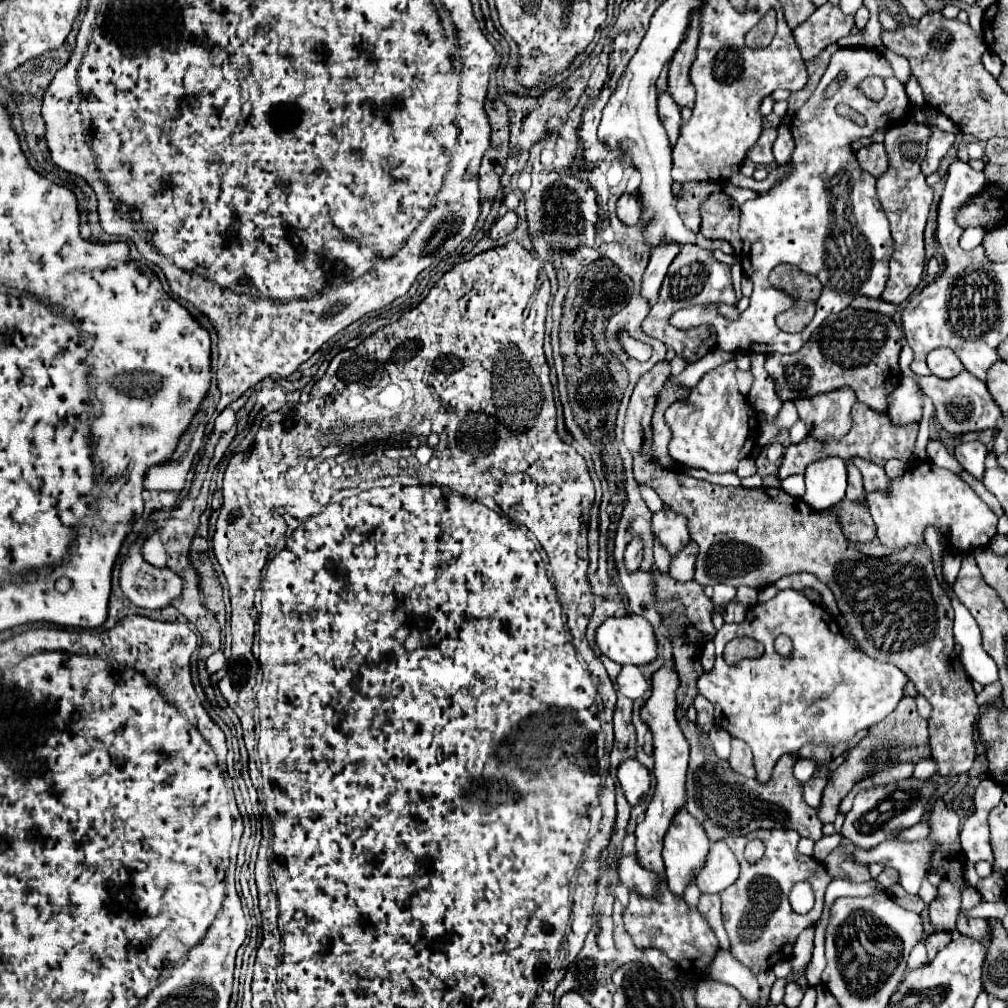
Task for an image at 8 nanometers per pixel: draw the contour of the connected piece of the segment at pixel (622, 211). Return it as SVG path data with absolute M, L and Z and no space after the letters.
M623 193L617 201L617 217L625 225L635 225L641 219L641 201L639 193Z

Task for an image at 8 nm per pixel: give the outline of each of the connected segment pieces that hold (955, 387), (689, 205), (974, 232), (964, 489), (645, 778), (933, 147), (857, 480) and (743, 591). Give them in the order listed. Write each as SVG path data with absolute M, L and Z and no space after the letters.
M903 345L899 355L899 367L903 377L911 377L917 381L917 385L921 387L921 391L933 399L935 403L935 417L941 423L941 427L949 433L949 435L965 435L971 431L985 431L985 429L997 429L997 421L1001 419L1001 409L997 407L997 403L993 401L987 385L983 381L979 381L977 377L973 377L971 373L963 371L961 375L953 377L953 379L937 379L935 375L931 377L919 377L915 375L909 366L909 362L913 360L913 351L907 345Z
M691 181L691 183L681 183L681 191L679 191L679 201L677 201L677 211L685 223L687 229L691 231L699 231L699 207L701 203L715 191L721 191L723 185L721 183L713 183L713 181Z
M969 227L969 229L965 229L965 233L961 237L961 247L963 249L975 249L977 245L981 245L983 237L985 237L985 231L981 231L981 227L973 227L973 229Z
M919 463L905 471L903 477L891 481L891 493L869 493L867 505L877 527L877 537L891 549L903 549L923 543L923 531L927 525L937 529L947 527L947 541L959 551L977 549L989 545L997 535L997 515L977 496L977 493L955 473L939 469L933 463Z
M625 759L617 769L617 779L631 807L647 799L651 777L649 777L649 771L637 759Z
M931 127L931 131L933 131L933 135L931 135L929 143L927 143L927 157L925 157L923 165L921 165L925 175L931 175L931 173L937 171L939 161L943 159L947 149L955 143L955 135L953 133L945 133L945 131L939 131L935 127Z
M847 463L849 471L849 487L847 487L847 499L849 501L863 501L865 499L865 489L861 481L861 473L853 463Z
M739 587L735 601L739 601L739 603L743 603L743 605L749 607L751 601L753 601L753 603L757 601L757 591L755 591L755 589L749 589L749 587Z

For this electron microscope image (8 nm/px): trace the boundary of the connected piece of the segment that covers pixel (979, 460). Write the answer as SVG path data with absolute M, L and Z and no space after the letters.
M971 441L971 443L959 443L955 447L953 457L961 463L961 467L971 473L975 479L983 479L985 473L985 455L987 455L987 447L979 441Z

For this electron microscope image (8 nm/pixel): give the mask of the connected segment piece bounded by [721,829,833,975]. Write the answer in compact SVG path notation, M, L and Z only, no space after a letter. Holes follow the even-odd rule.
M757 829L749 835L725 839L741 865L741 875L721 893L723 921L731 939L731 955L755 975L769 971L777 961L789 959L797 935L821 917L825 889L833 881L823 863L797 851L799 839L801 835L793 829ZM751 839L761 839L765 843L765 855L757 863L747 863L743 857L743 849ZM799 881L809 883L815 891L815 915L799 915L789 905L789 891Z

